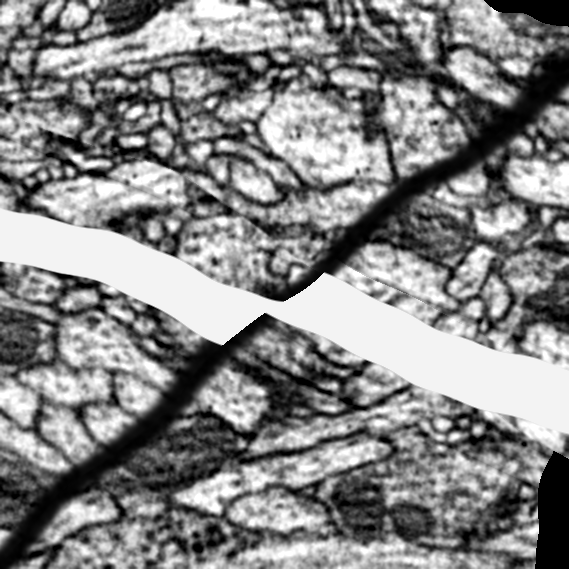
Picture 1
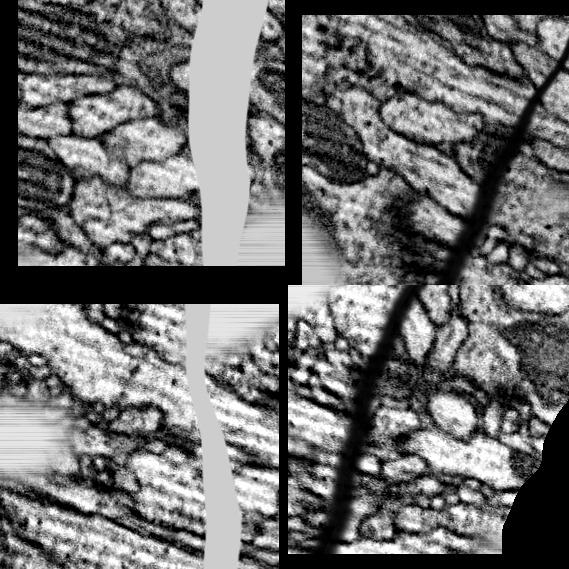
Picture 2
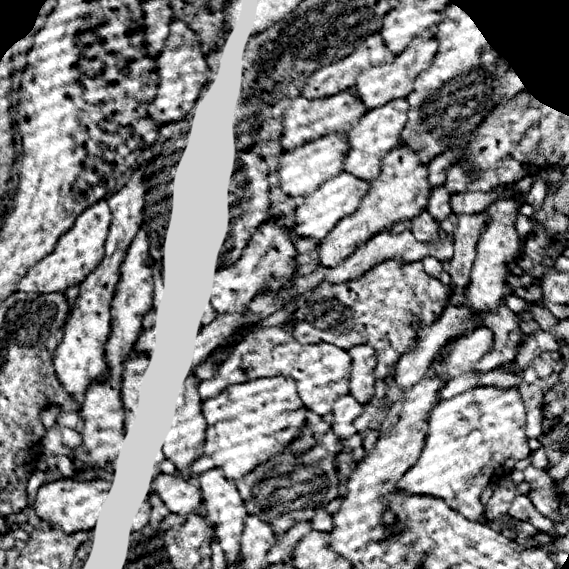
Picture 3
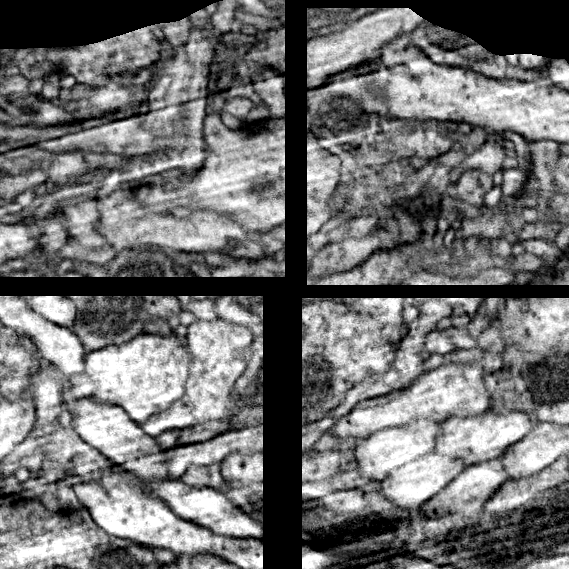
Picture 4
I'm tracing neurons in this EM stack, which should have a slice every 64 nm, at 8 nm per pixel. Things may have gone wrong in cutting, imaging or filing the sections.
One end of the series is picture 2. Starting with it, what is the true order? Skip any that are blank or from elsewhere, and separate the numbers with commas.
2, 1, 3, 4

